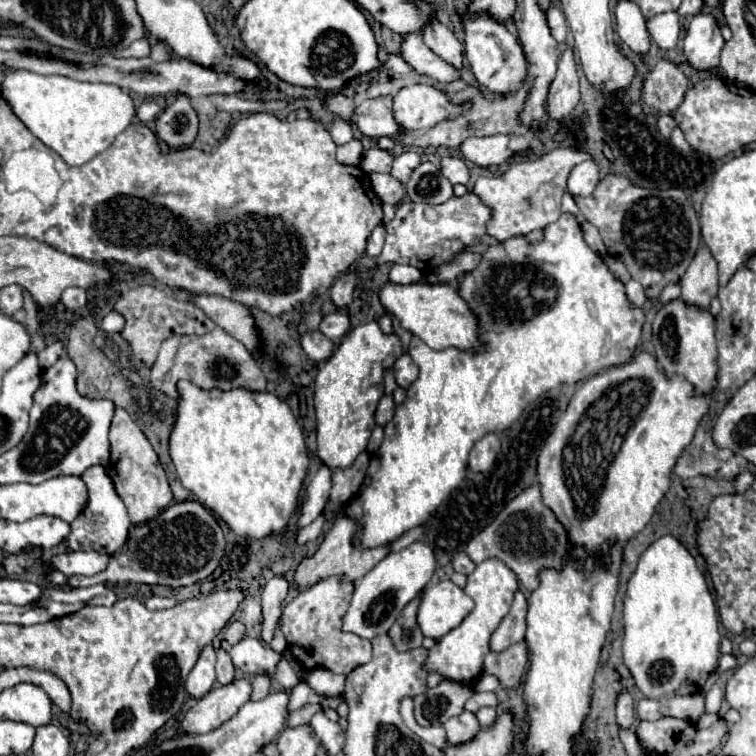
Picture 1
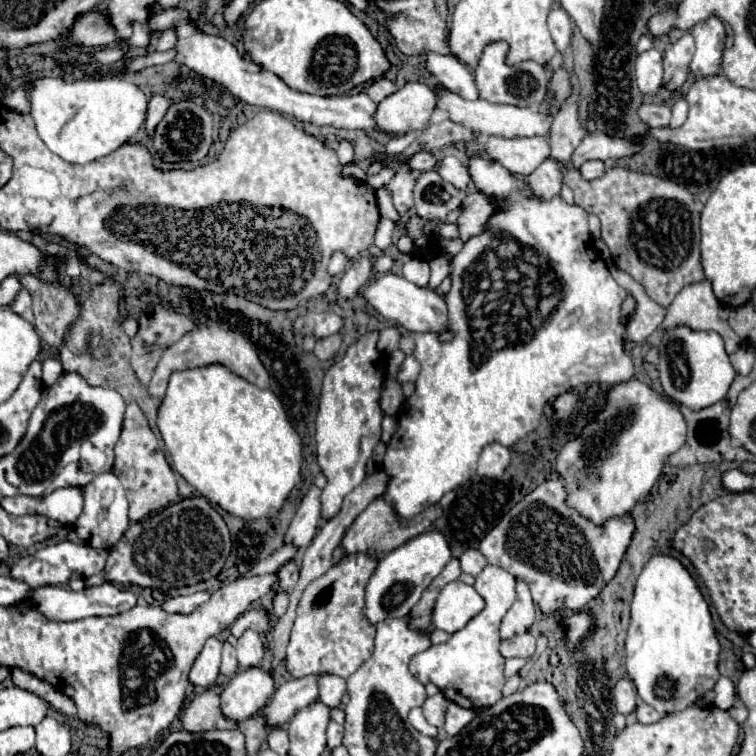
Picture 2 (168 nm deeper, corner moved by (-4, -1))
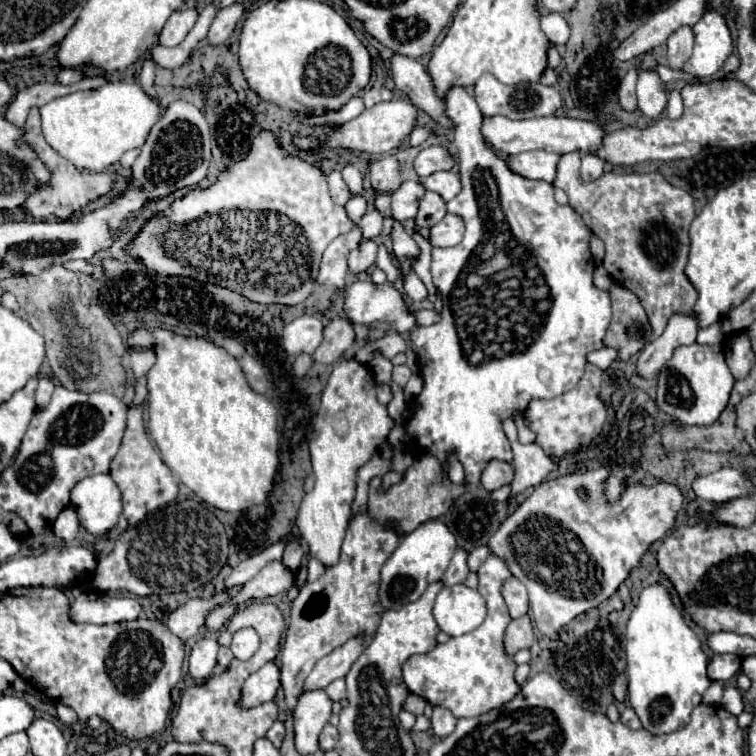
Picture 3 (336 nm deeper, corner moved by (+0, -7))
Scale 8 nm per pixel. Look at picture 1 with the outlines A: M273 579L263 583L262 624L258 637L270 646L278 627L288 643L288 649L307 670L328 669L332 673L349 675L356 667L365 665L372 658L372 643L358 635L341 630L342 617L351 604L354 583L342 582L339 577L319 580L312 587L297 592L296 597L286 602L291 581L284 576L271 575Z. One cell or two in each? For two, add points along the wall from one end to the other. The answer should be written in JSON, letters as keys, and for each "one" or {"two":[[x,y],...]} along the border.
{"A":{"two":[[286,602],[281,608],[279,626]]}}

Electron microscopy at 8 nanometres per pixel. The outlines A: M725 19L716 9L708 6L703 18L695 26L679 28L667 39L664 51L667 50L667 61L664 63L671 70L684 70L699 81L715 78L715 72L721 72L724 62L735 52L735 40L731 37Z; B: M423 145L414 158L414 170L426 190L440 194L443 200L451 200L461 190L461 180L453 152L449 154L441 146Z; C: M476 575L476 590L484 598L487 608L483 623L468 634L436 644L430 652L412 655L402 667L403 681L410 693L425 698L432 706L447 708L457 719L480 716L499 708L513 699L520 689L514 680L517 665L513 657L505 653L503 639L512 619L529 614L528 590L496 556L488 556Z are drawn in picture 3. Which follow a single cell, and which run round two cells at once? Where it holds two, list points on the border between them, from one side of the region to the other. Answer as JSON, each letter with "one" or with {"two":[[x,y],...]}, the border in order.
{"A":{"two":[[692,27],[692,52],[683,65],[683,69]]},"B":{"two":[[455,168],[435,171],[421,180]]},"C":{"two":[[511,574],[502,584],[501,593],[508,613],[512,618]]}}

